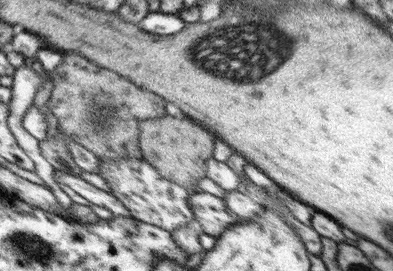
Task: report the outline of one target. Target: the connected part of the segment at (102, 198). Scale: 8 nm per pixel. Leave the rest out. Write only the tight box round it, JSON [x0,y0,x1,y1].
[54,170,130,217]

